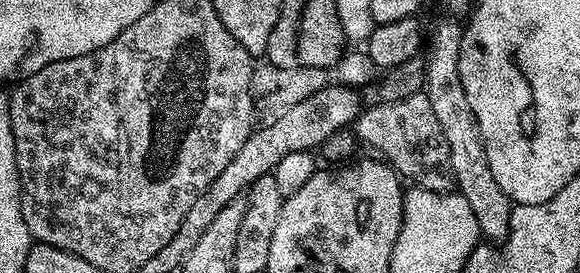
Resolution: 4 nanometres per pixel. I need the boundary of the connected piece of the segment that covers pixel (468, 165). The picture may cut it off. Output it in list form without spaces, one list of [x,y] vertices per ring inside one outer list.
[[[439,20],[436,22],[435,29],[432,32],[430,29],[429,35],[425,40],[425,47],[421,52],[423,88],[429,98],[429,106],[433,106],[433,114],[437,114],[437,122],[441,122],[445,142],[449,142],[449,154],[451,155],[451,165],[455,175],[455,188],[459,195],[465,198],[465,202],[469,202],[470,208],[473,209],[473,218],[477,218],[480,233],[488,241],[502,242],[507,239],[513,201],[505,194],[505,190],[501,190],[501,186],[497,186],[497,178],[493,178],[493,170],[489,170],[489,158],[485,154],[479,123],[469,106],[469,98],[465,98],[465,86],[461,86],[459,51],[461,50],[462,37],[463,33],[460,25],[455,25],[451,20]]]

